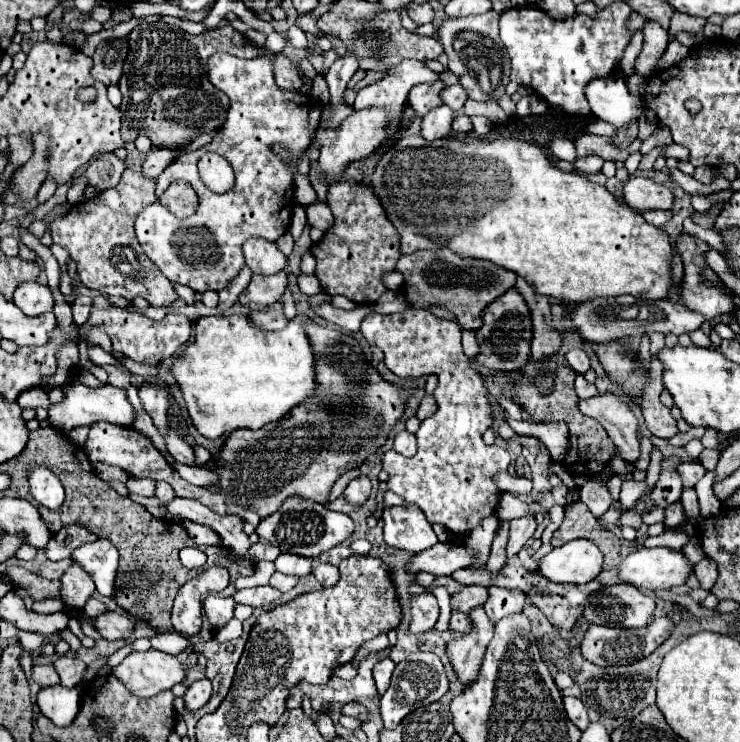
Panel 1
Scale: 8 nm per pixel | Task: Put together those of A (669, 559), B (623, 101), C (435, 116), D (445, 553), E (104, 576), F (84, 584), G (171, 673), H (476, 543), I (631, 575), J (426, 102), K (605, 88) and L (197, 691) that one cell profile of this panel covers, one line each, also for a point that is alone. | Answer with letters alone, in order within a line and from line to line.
A I
B K
C
D
E
F
G
H
J
L

